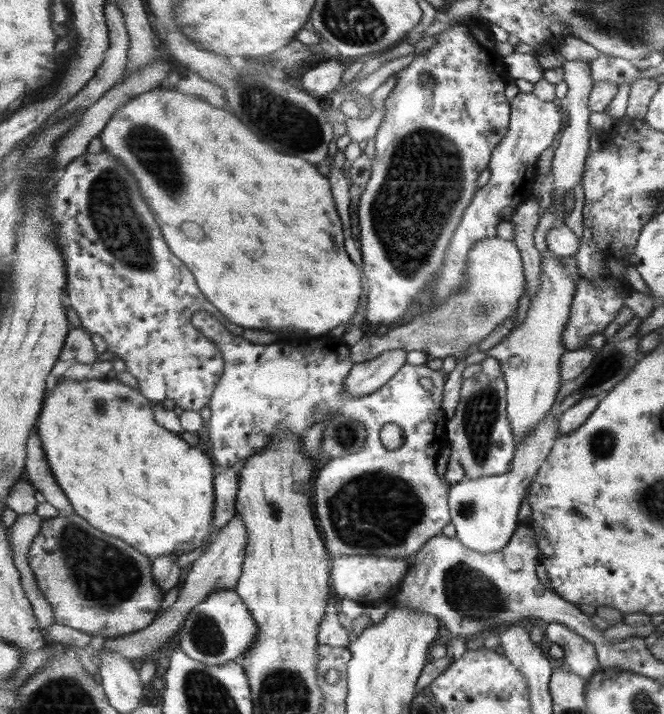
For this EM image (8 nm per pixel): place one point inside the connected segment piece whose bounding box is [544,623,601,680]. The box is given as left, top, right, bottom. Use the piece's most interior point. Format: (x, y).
(580, 655)

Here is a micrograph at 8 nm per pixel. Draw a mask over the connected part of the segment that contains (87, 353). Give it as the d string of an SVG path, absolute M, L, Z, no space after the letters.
M72 326L66 335L59 359L62 362L74 360L74 362L91 365L97 362L99 354L96 352L90 337L90 333L84 327Z

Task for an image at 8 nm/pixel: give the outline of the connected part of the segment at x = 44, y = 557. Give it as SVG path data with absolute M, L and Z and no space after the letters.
M76 514L44 519L39 533L29 548L30 568L36 577L38 589L54 611L55 622L106 639L123 637L142 630L159 613L165 594L152 580L150 560L136 548L124 544L122 540L104 536L100 530L92 528L84 518Z

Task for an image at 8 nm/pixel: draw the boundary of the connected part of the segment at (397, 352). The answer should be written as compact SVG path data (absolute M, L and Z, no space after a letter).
M402 349L387 350L376 358L353 364L344 381L345 393L356 398L376 392L407 363L406 354Z

